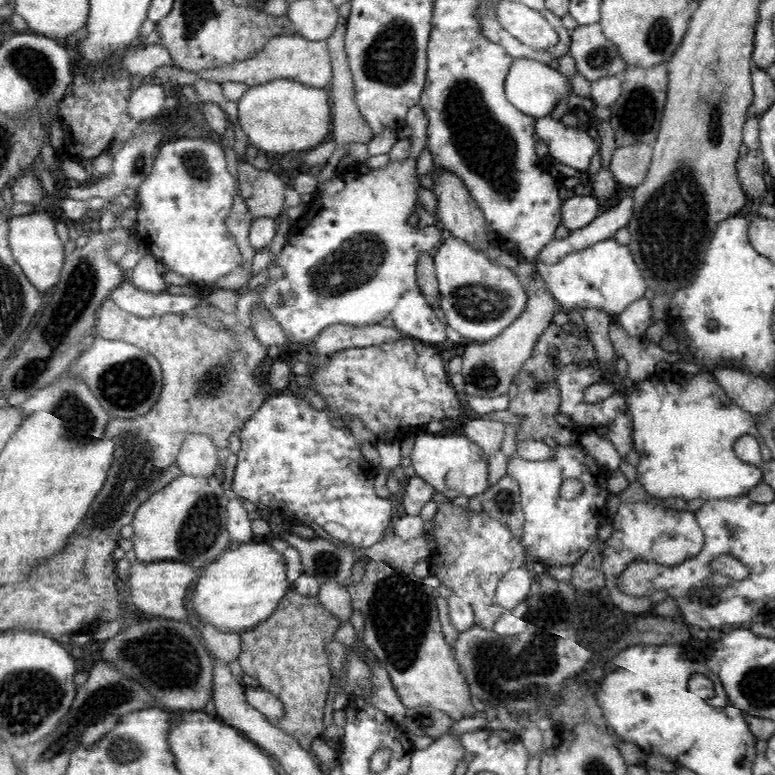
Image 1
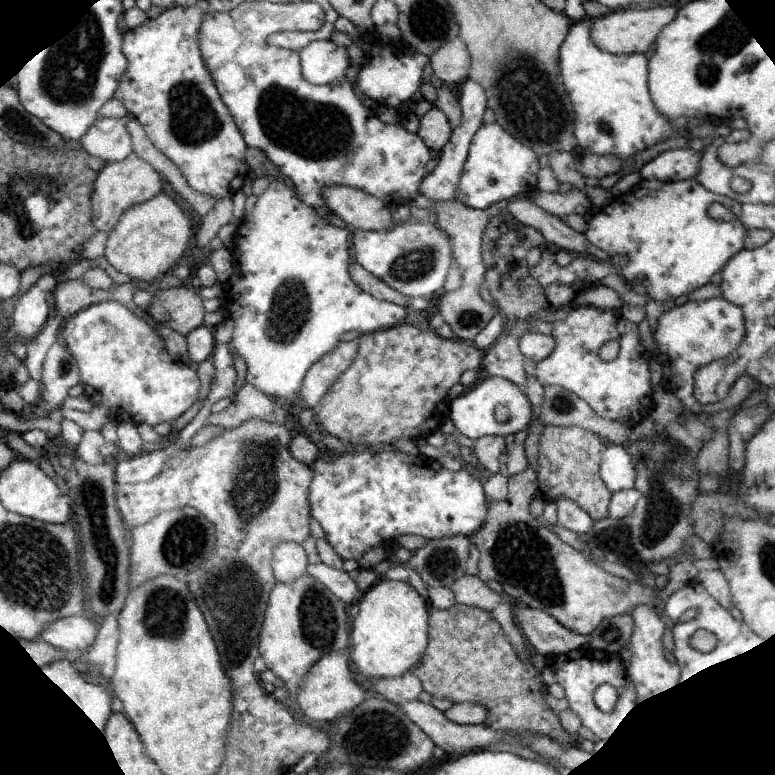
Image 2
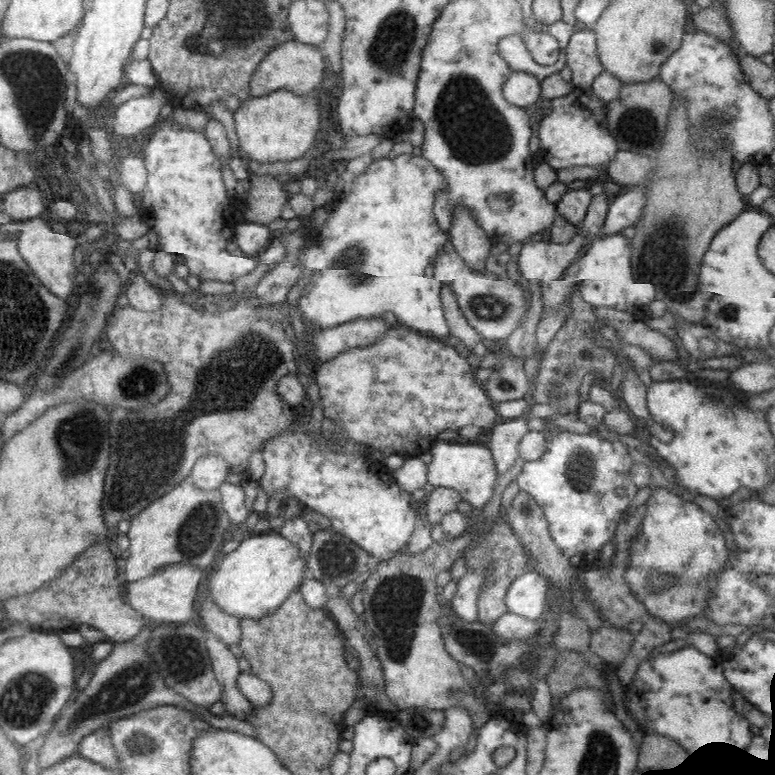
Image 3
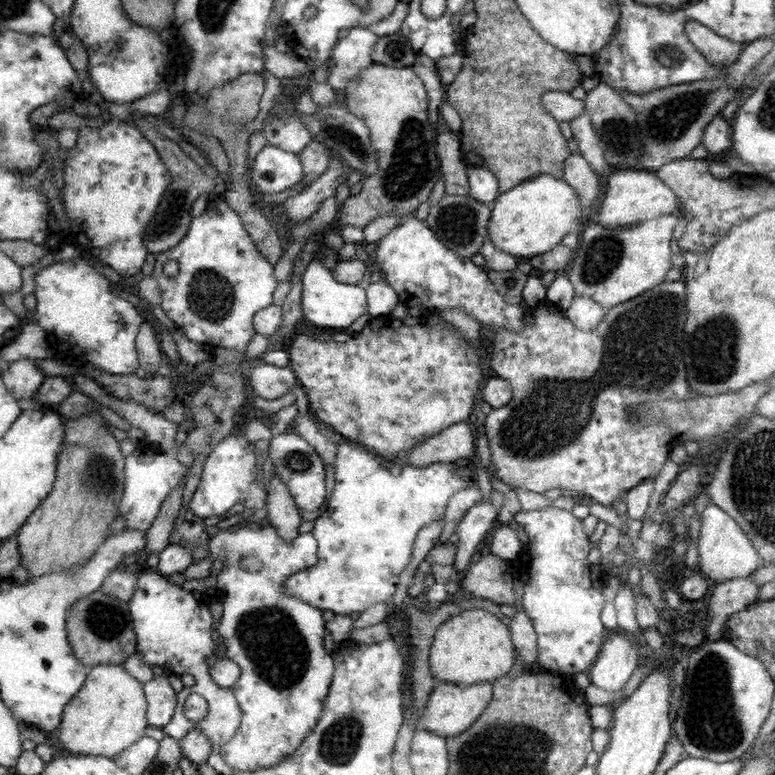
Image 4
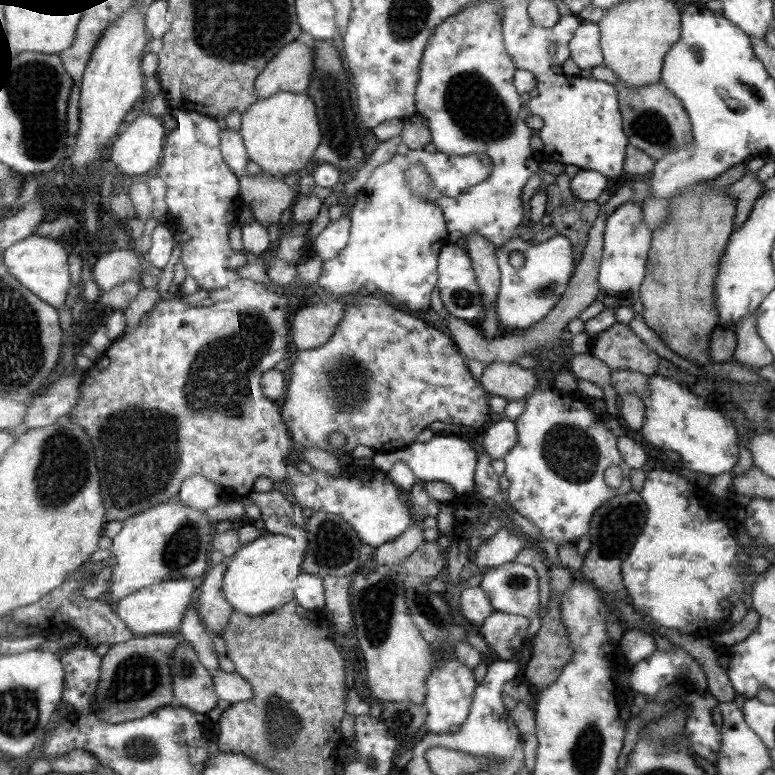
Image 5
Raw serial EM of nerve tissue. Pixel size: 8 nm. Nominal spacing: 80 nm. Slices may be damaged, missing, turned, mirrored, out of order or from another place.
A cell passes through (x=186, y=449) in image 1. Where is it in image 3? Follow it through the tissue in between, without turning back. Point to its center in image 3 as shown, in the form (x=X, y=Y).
(x=210, y=474)

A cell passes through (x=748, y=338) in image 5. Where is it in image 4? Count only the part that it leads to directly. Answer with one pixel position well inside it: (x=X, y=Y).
(x=22, y=379)

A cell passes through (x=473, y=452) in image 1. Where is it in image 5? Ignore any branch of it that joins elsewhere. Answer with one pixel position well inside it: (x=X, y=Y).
(x=447, y=459)

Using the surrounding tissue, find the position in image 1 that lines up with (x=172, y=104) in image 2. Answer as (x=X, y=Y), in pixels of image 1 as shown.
(x=383, y=28)

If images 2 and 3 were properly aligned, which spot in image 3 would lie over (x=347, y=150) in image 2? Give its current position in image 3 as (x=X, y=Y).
(x=491, y=174)

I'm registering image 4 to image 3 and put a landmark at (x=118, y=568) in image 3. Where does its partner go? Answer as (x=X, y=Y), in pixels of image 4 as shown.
(x=680, y=231)

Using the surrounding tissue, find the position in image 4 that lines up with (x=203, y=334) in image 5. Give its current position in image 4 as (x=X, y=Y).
(x=569, y=464)

